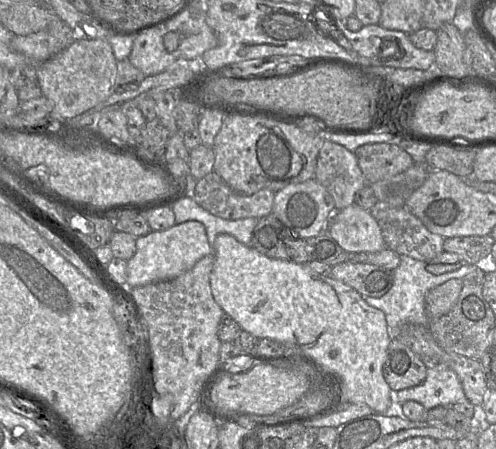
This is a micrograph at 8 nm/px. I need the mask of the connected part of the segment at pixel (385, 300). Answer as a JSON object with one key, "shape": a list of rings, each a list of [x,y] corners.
{"shape":[[[400,255],[400,264],[393,271],[393,284],[389,291],[380,298],[363,297],[367,304],[381,310],[385,314],[387,326],[390,331],[396,331],[407,323],[420,324],[428,327],[429,318],[425,312],[425,296],[427,292],[442,282],[457,279],[470,271],[470,265],[460,267],[458,270],[440,275],[433,275],[426,270],[426,263],[415,260],[406,255]]]}

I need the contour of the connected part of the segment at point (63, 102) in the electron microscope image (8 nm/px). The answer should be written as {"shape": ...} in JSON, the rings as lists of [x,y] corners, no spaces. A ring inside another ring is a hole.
{"shape":[[[106,38],[80,39],[37,66],[41,92],[53,105],[53,121],[69,122],[106,102],[114,93],[117,59]]]}

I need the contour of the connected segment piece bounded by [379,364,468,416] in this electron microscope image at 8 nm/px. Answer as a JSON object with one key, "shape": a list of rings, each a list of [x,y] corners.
{"shape":[[[444,364],[427,368],[422,384],[396,392],[388,411],[379,415],[399,415],[401,405],[410,400],[420,403],[426,410],[438,406],[448,409],[455,403],[468,401],[459,377]]]}

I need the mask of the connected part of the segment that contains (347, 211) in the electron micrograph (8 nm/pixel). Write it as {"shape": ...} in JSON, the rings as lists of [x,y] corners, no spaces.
{"shape":[[[355,203],[333,213],[327,233],[349,253],[379,252],[386,248],[375,218]]]}

